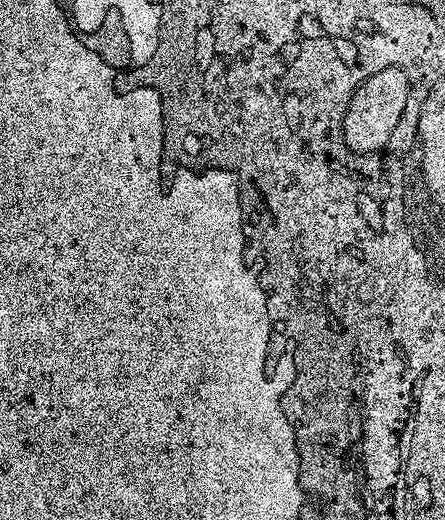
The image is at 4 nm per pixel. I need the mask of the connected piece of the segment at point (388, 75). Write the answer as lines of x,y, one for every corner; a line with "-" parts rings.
393,66
378,70
358,86
350,98
344,119
344,146
348,152
361,152
367,156
380,154
387,149
394,134
401,131
406,119
406,102
410,98
408,75
403,68

